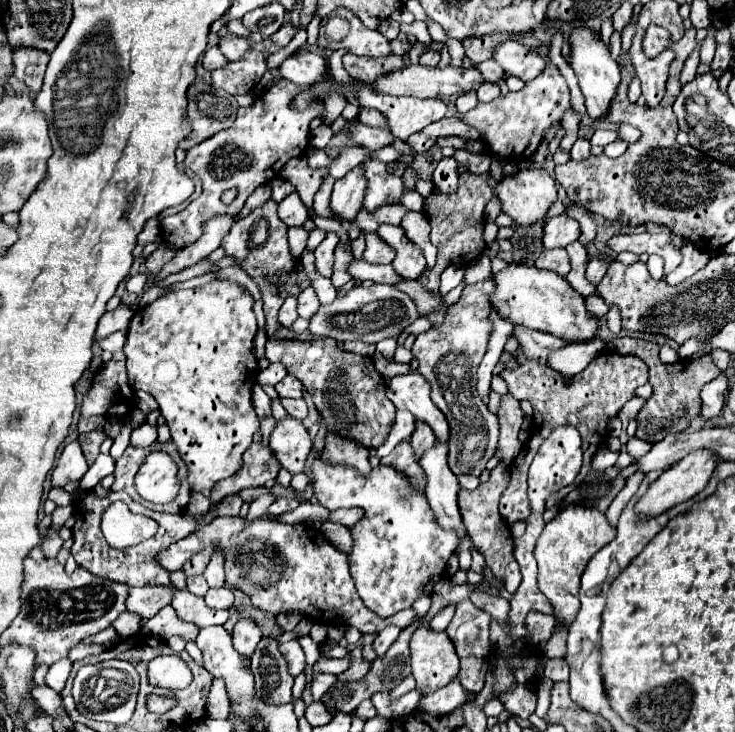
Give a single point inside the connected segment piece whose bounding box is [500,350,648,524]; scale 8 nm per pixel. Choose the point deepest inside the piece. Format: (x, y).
(595, 395)

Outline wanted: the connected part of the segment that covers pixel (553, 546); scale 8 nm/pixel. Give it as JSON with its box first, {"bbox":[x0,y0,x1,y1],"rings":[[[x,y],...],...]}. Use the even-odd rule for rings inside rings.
{"bbox":[534,504,616,626],"rings":[[[574,504],[562,508],[550,522],[546,522],[534,548],[534,556],[538,562],[538,588],[552,602],[554,616],[560,620],[560,624],[568,626],[576,618],[580,606],[578,582],[582,570],[586,568],[588,558],[594,556],[598,548],[606,546],[606,542],[610,542],[614,534],[616,528],[608,524],[602,512]]]}

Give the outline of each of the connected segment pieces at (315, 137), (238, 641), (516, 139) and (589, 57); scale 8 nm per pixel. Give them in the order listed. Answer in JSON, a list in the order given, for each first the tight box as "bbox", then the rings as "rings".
[{"bbox":[310,126,332,148],"rings":[[[318,126],[316,130],[312,130],[312,138],[310,138],[310,144],[316,146],[316,148],[326,148],[326,144],[330,142],[332,138],[332,130],[330,126]]]},{"bbox":[232,618,262,664],"rings":[[[248,618],[238,620],[238,624],[234,628],[232,642],[234,642],[236,652],[246,660],[246,664],[250,664],[250,658],[252,658],[256,646],[258,646],[260,638],[262,638],[262,632],[252,620],[248,620]]]},{"bbox":[462,46,570,162],"rings":[[[544,46],[538,52],[548,60],[546,70],[538,78],[526,82],[526,86],[520,92],[508,92],[506,96],[498,96],[488,104],[478,104],[474,110],[462,114],[462,120],[466,124],[482,132],[482,140],[486,142],[492,154],[500,158],[508,158],[512,162],[520,158],[530,158],[540,146],[544,130],[550,128],[556,120],[560,120],[570,106],[568,84],[564,76],[558,72],[558,68],[550,62],[548,48]]]},{"bbox":[570,28,622,120],"rings":[[[576,28],[570,36],[570,46],[572,46],[572,54],[570,54],[570,66],[578,76],[578,84],[580,90],[584,94],[584,104],[586,104],[586,114],[592,120],[600,120],[608,114],[612,98],[618,92],[618,86],[622,82],[620,78],[620,68],[616,64],[616,60],[610,58],[610,50],[606,48],[606,44],[602,40],[596,38],[598,34],[588,30],[588,28]]]}]

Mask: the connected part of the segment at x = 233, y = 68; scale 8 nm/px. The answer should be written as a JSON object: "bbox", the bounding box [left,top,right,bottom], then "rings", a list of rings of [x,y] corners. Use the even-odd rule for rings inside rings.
{"bbox":[212,48,266,94],"rings":[[[250,48],[238,62],[228,62],[228,66],[212,72],[212,84],[226,90],[228,94],[248,94],[262,78],[266,70],[266,56]]]}

